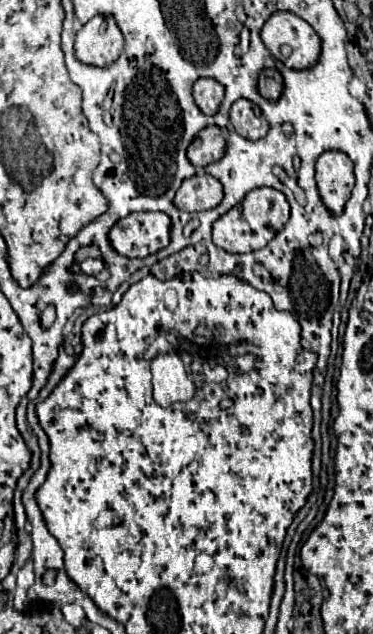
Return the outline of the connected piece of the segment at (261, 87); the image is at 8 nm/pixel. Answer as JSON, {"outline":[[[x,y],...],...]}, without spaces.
{"outline":[[[264,69],[260,73],[260,79],[258,79],[258,91],[264,99],[268,101],[276,101],[280,97],[284,89],[284,81],[282,81],[282,75],[276,71],[276,69]]]}

